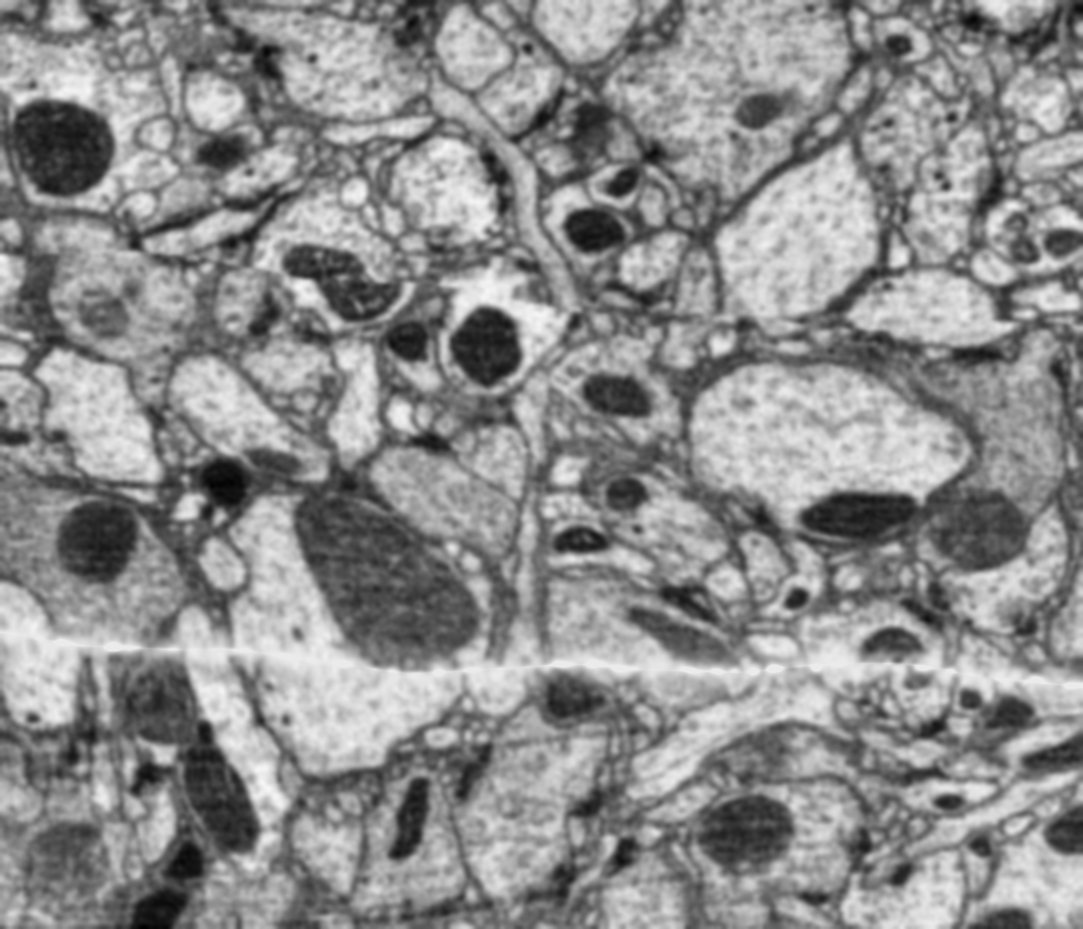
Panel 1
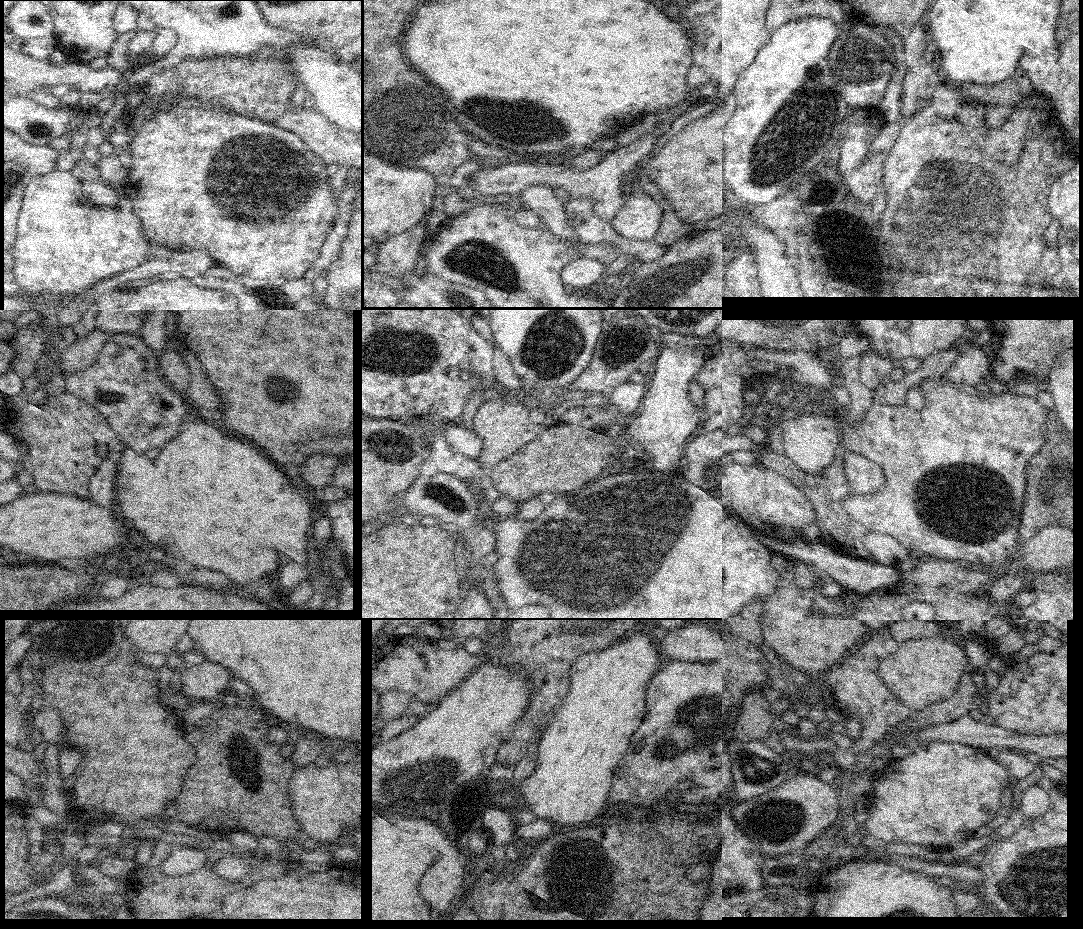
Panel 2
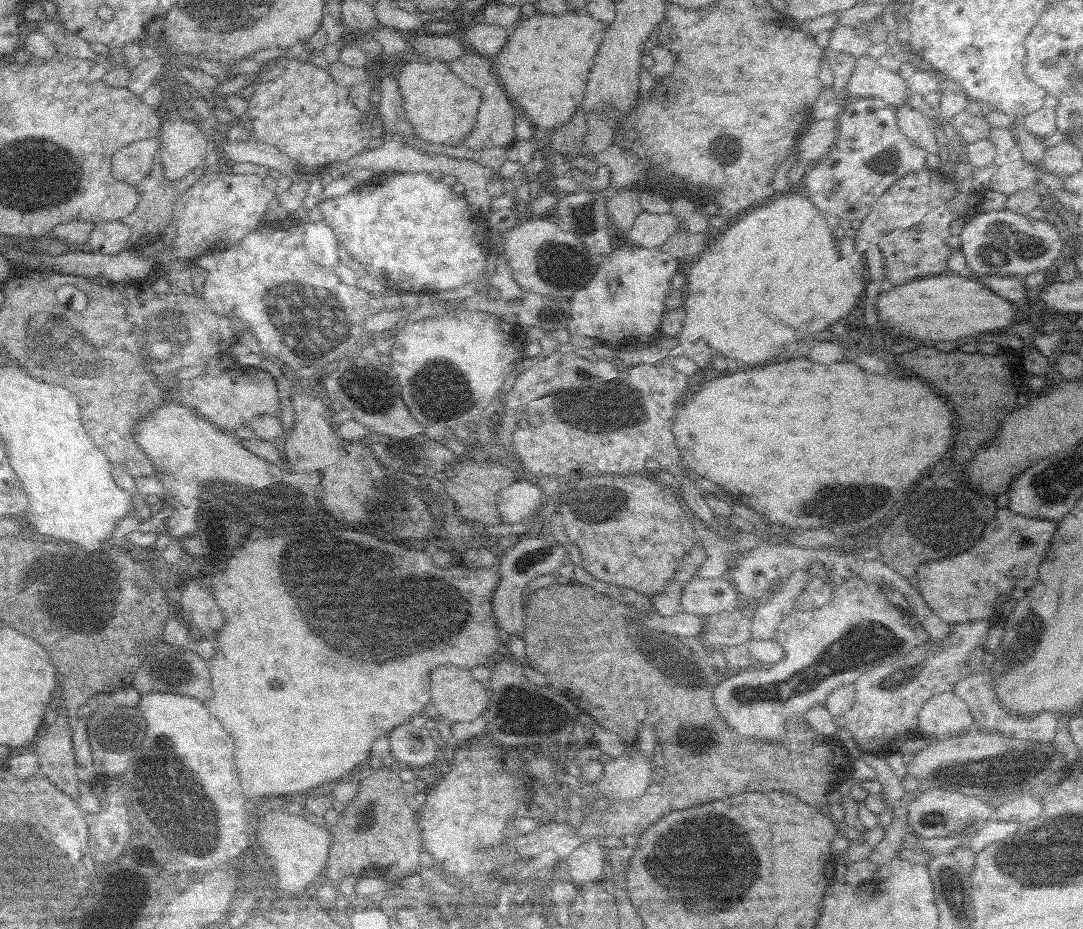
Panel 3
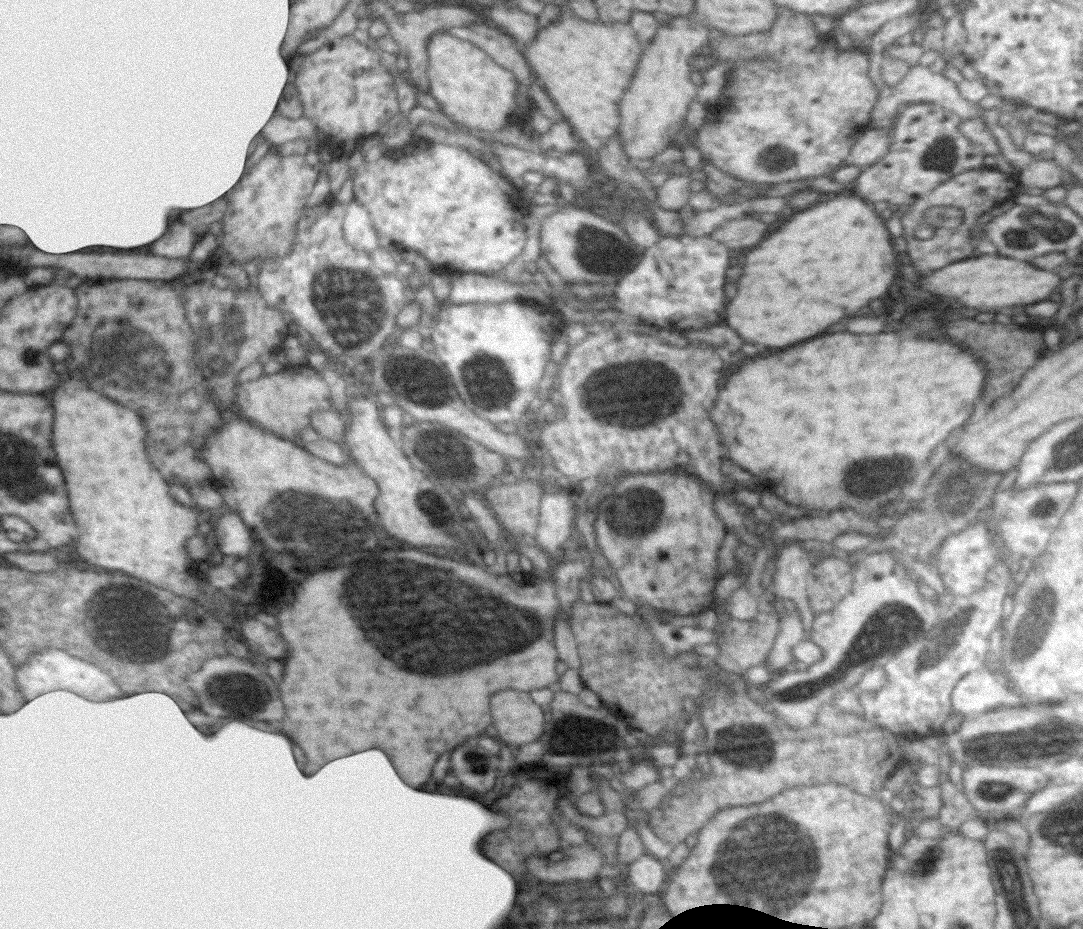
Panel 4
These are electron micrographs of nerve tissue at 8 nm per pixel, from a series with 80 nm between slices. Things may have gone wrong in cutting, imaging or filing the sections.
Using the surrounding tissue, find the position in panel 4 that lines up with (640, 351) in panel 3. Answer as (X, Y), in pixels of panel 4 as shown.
(693, 329)

